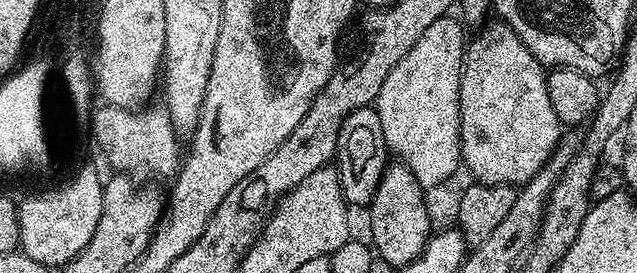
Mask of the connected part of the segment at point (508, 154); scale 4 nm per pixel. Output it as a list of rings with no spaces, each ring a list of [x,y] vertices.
[[[487,24],[478,31],[483,33],[472,37],[462,59],[462,161],[475,182],[521,187],[546,166],[564,129],[558,124],[556,111],[552,111],[548,99],[547,70],[542,62],[524,47],[509,25],[497,24]]]

